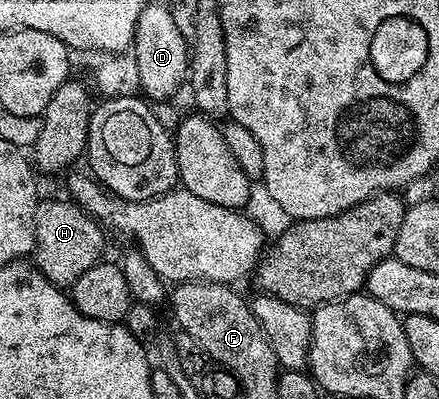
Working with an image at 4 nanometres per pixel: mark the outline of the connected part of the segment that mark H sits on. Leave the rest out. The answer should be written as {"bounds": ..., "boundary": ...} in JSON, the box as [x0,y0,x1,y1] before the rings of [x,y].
{"bounds":[34,199,105,289],"boundary":[[[41,199],[36,205],[34,230],[36,231],[35,267],[39,268],[40,273],[58,288],[67,289],[74,282],[78,282],[78,278],[82,278],[86,270],[101,263],[105,229],[71,199]]]}

